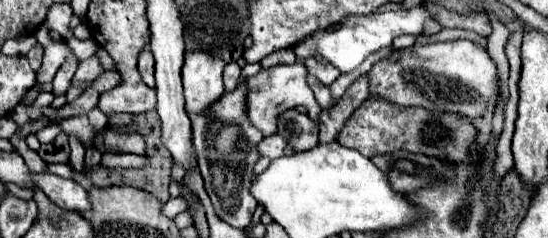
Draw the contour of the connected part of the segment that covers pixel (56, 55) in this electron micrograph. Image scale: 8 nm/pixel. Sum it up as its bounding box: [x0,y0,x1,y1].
[35,25,73,83]

